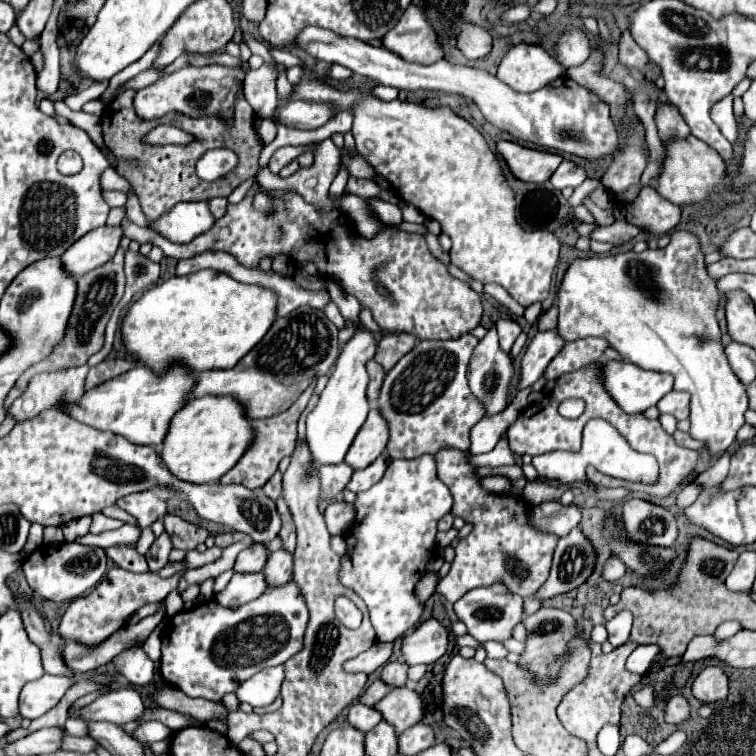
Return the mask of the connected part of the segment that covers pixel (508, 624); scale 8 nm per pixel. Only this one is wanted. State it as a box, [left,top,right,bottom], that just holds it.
[455,581,525,643]

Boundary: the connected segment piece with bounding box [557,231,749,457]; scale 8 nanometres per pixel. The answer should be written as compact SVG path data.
M675 231L665 249L575 259L559 291L557 329L563 339L601 337L625 361L673 375L673 389L691 393L691 437L703 441L711 457L719 457L733 445L737 431L745 425L749 399L723 353L715 317L721 293L717 279L707 273L695 233Z

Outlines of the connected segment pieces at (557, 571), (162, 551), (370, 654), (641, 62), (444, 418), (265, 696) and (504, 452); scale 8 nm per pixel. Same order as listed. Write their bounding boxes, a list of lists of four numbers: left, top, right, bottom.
[[537,527,595,599],[145,533,173,571],[345,641,393,673],[619,29,657,81],[379,335,483,459],[235,665,285,707],[468,432,515,467]]

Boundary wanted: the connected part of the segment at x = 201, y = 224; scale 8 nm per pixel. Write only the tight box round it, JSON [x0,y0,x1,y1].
[155,201,213,244]

